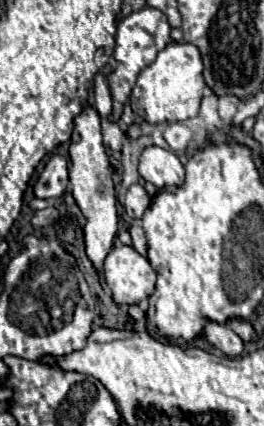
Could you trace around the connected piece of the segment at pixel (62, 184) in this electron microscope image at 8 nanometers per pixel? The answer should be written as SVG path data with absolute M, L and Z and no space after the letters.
M54 154L34 184L36 198L58 198L68 186L68 164L60 154Z

